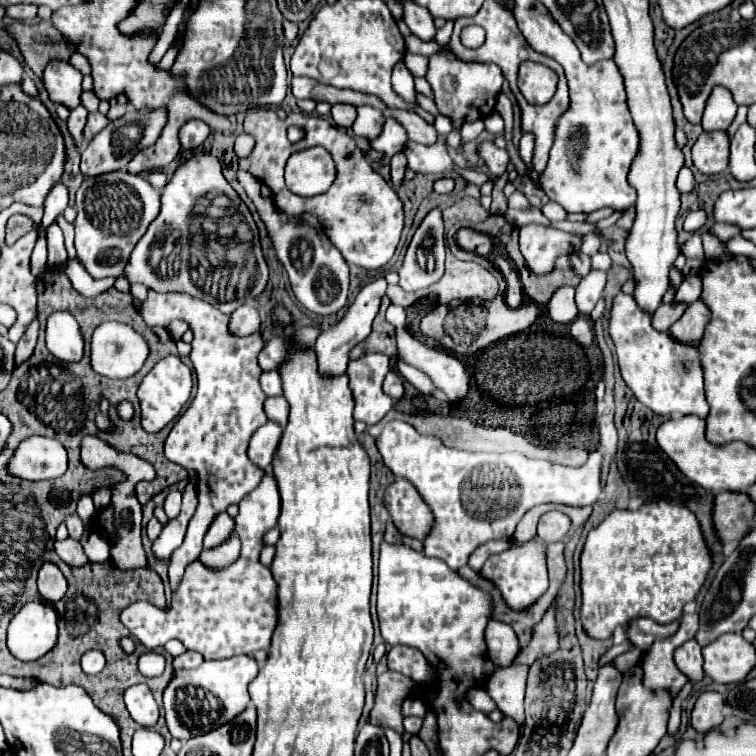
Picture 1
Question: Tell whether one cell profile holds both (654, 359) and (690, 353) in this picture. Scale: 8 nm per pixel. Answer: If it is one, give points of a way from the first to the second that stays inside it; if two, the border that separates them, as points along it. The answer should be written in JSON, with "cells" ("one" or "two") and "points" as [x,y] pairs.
{"cells":"one","points":[[673,358]]}

